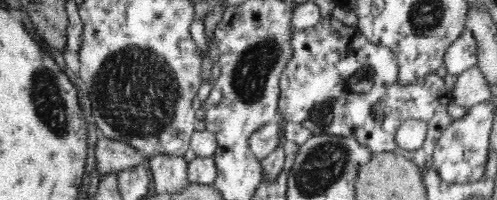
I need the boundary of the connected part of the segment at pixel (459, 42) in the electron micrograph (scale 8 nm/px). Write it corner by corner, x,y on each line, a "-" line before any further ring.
470,28
465,30
448,47
443,57
446,71
459,76
463,71
477,65
478,44

